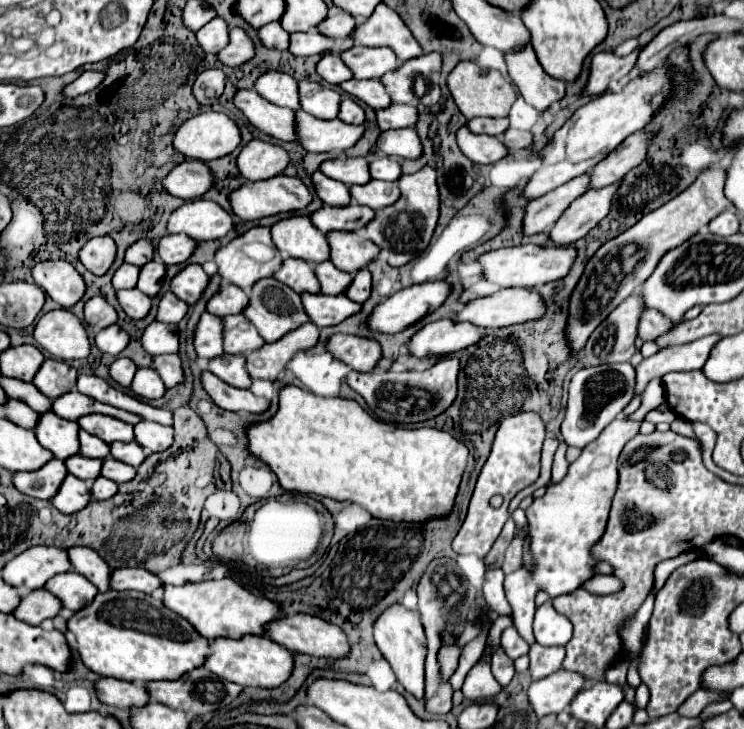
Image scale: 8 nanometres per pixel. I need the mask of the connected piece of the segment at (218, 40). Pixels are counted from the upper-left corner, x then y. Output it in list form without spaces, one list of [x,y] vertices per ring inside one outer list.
[[[216,17],[210,23],[206,23],[196,35],[198,35],[198,43],[206,53],[218,53],[228,45],[228,33],[230,33],[230,25],[222,19]]]

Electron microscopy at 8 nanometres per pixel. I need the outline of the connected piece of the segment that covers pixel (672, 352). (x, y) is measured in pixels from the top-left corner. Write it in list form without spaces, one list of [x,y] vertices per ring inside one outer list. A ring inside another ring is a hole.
[[[706,335],[692,343],[666,347],[660,353],[644,359],[636,369],[636,393],[642,393],[650,379],[662,377],[668,371],[692,371],[704,367],[712,347],[720,341],[720,335]]]

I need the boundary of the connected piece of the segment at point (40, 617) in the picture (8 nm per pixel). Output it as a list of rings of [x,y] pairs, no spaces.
[[[30,591],[24,595],[20,607],[12,613],[28,625],[40,625],[44,619],[54,619],[62,611],[62,601],[50,591]]]

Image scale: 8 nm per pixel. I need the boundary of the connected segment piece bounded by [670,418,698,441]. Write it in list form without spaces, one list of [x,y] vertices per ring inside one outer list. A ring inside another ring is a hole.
[[[676,418],[670,424],[670,429],[674,431],[674,433],[678,433],[678,435],[686,435],[686,437],[690,437],[690,439],[696,439],[696,441],[698,441],[698,437],[696,437],[696,435],[694,435],[694,431],[692,431],[692,425],[690,425],[690,422],[685,419]]]

